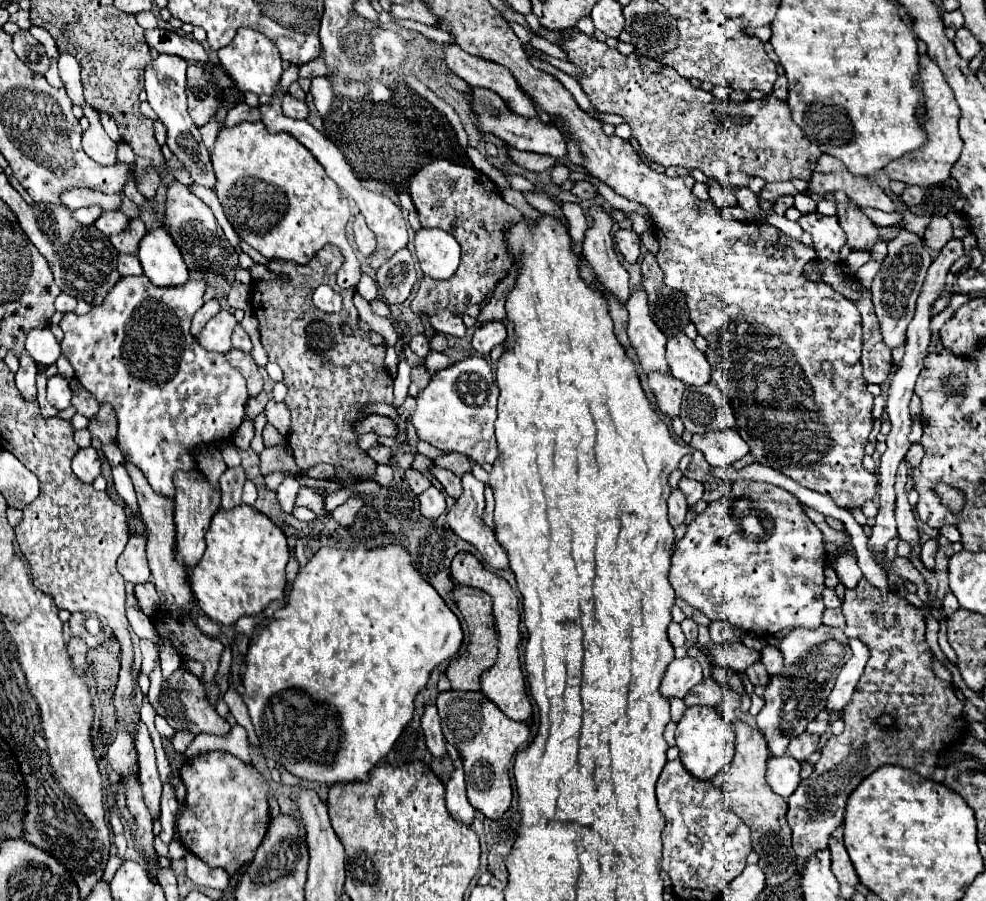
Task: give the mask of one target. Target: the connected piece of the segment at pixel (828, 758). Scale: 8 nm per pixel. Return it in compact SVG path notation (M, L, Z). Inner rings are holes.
M862 577L854 589L846 589L842 611L846 617L844 633L850 639L852 637L860 639L870 649L870 661L866 663L866 669L856 685L852 701L842 711L842 721L846 725L844 733L830 737L826 741L822 757L814 765L814 773L808 779L802 779L798 789L788 799L788 825L792 829L792 845L798 855L800 871L806 861L806 855L828 847L826 841L830 833L842 825L846 799L862 783L862 779L866 779L872 771L876 771L882 765L900 765L926 779L932 779L932 773L938 765L938 751L950 745L956 739L956 735L966 733L966 721L962 715L964 705L954 695L950 683L940 681L932 671L932 653L924 637L926 623L920 609L916 609L908 599L898 595L898 591L890 589L888 593L882 593L878 587L870 585ZM882 715L890 715L898 729L884 731L882 725L878 725L878 719Z

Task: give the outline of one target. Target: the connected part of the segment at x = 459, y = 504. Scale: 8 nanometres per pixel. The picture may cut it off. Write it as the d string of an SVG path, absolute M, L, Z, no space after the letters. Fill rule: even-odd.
M466 473L462 477L462 495L454 501L452 509L446 513L446 523L454 531L454 535L458 535L460 539L474 545L478 549L478 553L486 559L486 563L490 563L494 569L508 569L508 555L494 541L494 531L482 521L482 515L480 515L482 511L484 511L484 485L472 473Z

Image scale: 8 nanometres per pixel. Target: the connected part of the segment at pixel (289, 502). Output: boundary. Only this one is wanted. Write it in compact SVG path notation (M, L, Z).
M286 473L286 479L282 481L282 485L276 491L278 493L278 501L280 501L280 505L282 505L282 509L286 513L294 511L294 501L298 497L298 489L300 489L300 485L298 485L296 477L292 477L292 475Z

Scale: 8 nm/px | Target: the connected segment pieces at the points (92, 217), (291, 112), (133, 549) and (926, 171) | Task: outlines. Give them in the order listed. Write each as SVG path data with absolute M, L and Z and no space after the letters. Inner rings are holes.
M92 205L92 207L82 207L82 209L72 211L72 217L76 221L80 221L82 225L92 225L100 217L100 213L102 213L102 209L98 209L98 205Z
M290 93L282 99L282 109L284 109L284 115L286 115L286 117L292 117L292 119L306 119L308 113L310 113L306 101L296 99L296 97L292 97Z
M130 531L128 545L118 559L118 571L124 581L146 583L150 581L150 569L146 561L146 533Z
M920 57L920 69L918 69L922 93L924 93L924 109L926 109L926 121L922 121L922 129L928 135L928 141L916 149L914 153L906 153L906 157L900 157L898 161L890 161L886 165L884 173L892 181L902 181L906 185L918 185L918 187L930 187L936 183L942 183L950 177L952 165L958 161L962 151L962 139L958 135L958 119L960 109L956 105L956 99L948 87L948 83L942 77L942 71L938 65L928 57Z

